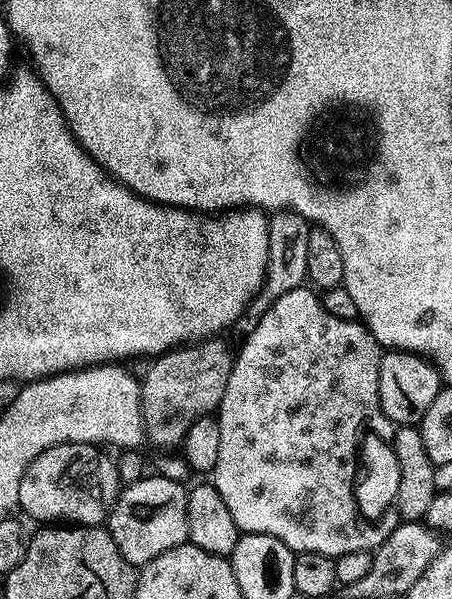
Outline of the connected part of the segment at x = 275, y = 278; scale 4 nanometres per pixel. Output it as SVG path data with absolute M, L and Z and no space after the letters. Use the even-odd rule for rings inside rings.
M277 210L268 217L269 228L269 256L267 257L267 271L263 286L259 289L259 295L237 316L233 330L239 336L245 336L261 324L261 316L269 312L269 308L285 292L298 290L307 282L307 265L309 264L309 232L312 223L305 216L301 216L296 210Z

